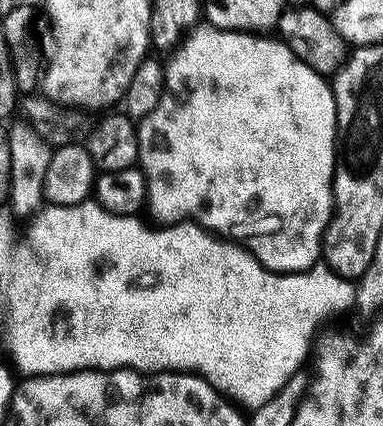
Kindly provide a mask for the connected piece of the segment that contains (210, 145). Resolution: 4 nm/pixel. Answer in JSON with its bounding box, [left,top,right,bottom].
[138,23,337,273]

